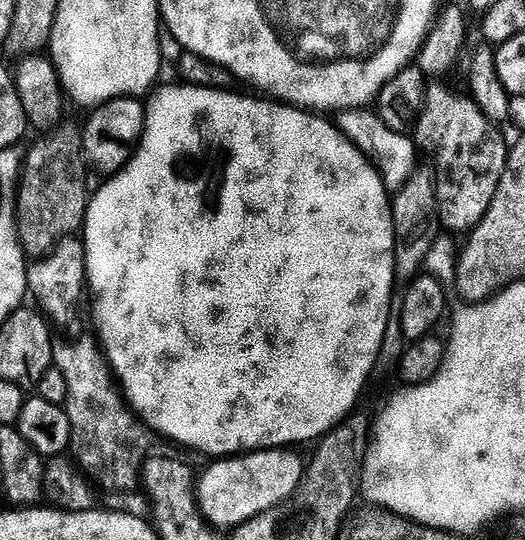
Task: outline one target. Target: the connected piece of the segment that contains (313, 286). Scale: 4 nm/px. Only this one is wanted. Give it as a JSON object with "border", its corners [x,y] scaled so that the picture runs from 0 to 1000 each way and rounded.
{"border":[[[335,152],[335,154],[337,154],[337,156],[322,156],[322,157],[318,157],[318,159],[316,159],[316,163],[307,163],[307,161],[301,161],[301,163],[299,163],[299,165],[297,165],[297,169],[293,169],[293,170],[291,170],[291,172],[290,172],[290,178],[291,178],[291,176],[293,176],[293,178],[291,178],[291,187],[288,187],[288,189],[286,189],[286,187],[282,187],[282,193],[280,193],[280,206],[278,206],[278,209],[276,209],[276,239],[274,239],[274,241],[272,241],[272,248],[270,248],[270,250],[269,250],[269,263],[267,263],[267,267],[263,267],[263,269],[261,269],[261,278],[259,278],[259,281],[255,281],[255,283],[253,283],[253,291],[250,291],[250,294],[248,294],[248,296],[246,296],[246,300],[244,300],[244,304],[240,304],[240,306],[238,306],[238,309],[236,309],[236,311],[232,311],[232,313],[230,313],[230,317],[229,317],[229,319],[225,319],[225,320],[221,320],[221,322],[215,322],[215,324],[210,324],[210,326],[208,326],[208,328],[206,328],[206,331],[202,331],[202,333],[208,333],[208,335],[204,335],[204,337],[202,337],[202,341],[200,341],[200,343],[196,343],[196,344],[194,344],[194,348],[192,348],[192,350],[189,350],[189,352],[187,352],[187,356],[185,356],[185,357],[181,357],[181,354],[179,354],[179,356],[177,356],[177,357],[175,357],[175,363],[173,363],[173,369],[171,369],[171,370],[170,370],[170,372],[168,372],[168,393],[166,393],[166,394],[164,394],[164,398],[162,398],[162,409],[160,409],[160,417],[158,417],[158,450],[160,450],[160,454],[162,454],[162,507],[164,507],[164,513],[166,513],[166,526],[168,526],[168,531],[170,531],[170,533],[171,533],[171,535],[173,535],[173,541],[175,541],[175,533],[177,533],[177,548],[179,548],[179,552],[181,552],[181,554],[185,554],[185,585],[187,585],[187,589],[189,589],[189,591],[192,591],[192,622],[190,622],[190,620],[189,620],[189,626],[190,626],[190,631],[192,631],[192,633],[194,633],[194,635],[196,635],[196,652],[198,652],[198,657],[200,657],[200,659],[202,659],[202,661],[204,661],[204,672],[206,672],[206,676],[208,676],[208,680],[210,680],[210,683],[213,683],[213,687],[215,687],[215,689],[217,689],[217,691],[219,691],[219,696],[221,696],[221,702],[223,702],[223,704],[225,704],[225,706],[227,706],[227,711],[229,711],[229,717],[230,717],[230,719],[232,719],[232,720],[234,720],[234,731],[236,731],[236,735],[238,735],[238,739],[240,739],[240,743],[242,743],[242,746],[244,746],[244,750],[246,750],[246,754],[248,754],[248,756],[251,756],[251,757],[253,757],[253,761],[255,761],[255,763],[259,763],[259,765],[261,765],[261,769],[263,769],[263,772],[267,772],[267,776],[269,776],[269,778],[270,778],[270,780],[274,780],[274,783],[278,783],[278,785],[282,785],[282,787],[284,787],[284,791],[286,791],[286,794],[290,794],[290,798],[291,798],[291,800],[293,800],[293,802],[299,802],[299,800],[309,800],[309,804],[310,804],[310,806],[314,806],[314,807],[324,807],[324,811],[326,811],[326,813],[330,813],[330,815],[331,815],[331,819],[333,819],[333,820],[337,820],[337,822],[354,822],[354,826],[356,826],[356,828],[360,828],[360,830],[370,830],[370,833],[371,833],[371,835],[375,835],[375,837],[392,837],[392,841],[394,841],[394,843],[398,843],[398,848],[442,848],[442,846],[448,846],[448,844],[457,844],[457,843],[461,843],[461,841],[472,841],[472,839],[478,839],[478,837],[495,837],[495,835],[499,835],[499,833],[503,833],[503,831],[507,831],[507,830],[531,830],[531,831],[541,831],[541,830],[543,830],[543,828],[545,828],[545,826],[566,826],[566,824],[558,824],[558,822],[581,822],[581,820],[585,820],[585,819],[587,819],[587,815],[598,815],[598,819],[604,819],[604,817],[610,817],[610,815],[611,815],[611,813],[613,813],[613,809],[617,809],[617,807],[619,807],[619,806],[621,806],[621,804],[625,804],[625,802],[629,802],[629,800],[632,800],[632,798],[636,798],[636,794],[640,794],[640,793],[642,793],[642,791],[644,791],[644,787],[648,787],[648,785],[650,785],[650,783],[651,783],[651,780],[650,780],[650,781],[648,781],[648,778],[650,778],[650,776],[653,776],[653,774],[655,774],[655,770],[657,770],[657,769],[661,769],[661,767],[663,767],[663,763],[665,763],[665,761],[669,761],[669,759],[670,759],[670,756],[672,756],[672,754],[676,754],[676,752],[678,752],[678,748],[680,748],[680,739],[684,739],[684,737],[686,737],[686,733],[688,733],[688,724],[691,724],[691,722],[693,722],[693,719],[695,719],[695,709],[699,709],[699,707],[701,707],[701,704],[703,704],[703,694],[707,694],[707,693],[709,693],[709,689],[710,689],[710,680],[714,680],[714,678],[716,678],[716,674],[718,674],[718,657],[722,657],[722,656],[724,656],[724,652],[726,652],[726,643],[730,643],[730,641],[731,641],[731,637],[733,637],[733,613],[737,613],[737,611],[739,611],[739,607],[741,607],[741,561],[745,561],[745,559],[747,559],[747,556],[749,556],[749,526],[750,526],[750,528],[752,528],[752,498],[750,498],[750,493],[749,493],[749,469],[750,469],[750,467],[754,467],[754,465],[756,465],[756,428],[754,428],[754,426],[752,426],[752,424],[750,424],[750,422],[749,422],[749,387],[747,387],[747,383],[745,383],[745,363],[743,363],[743,357],[741,357],[741,356],[737,356],[737,354],[735,354],[735,348],[733,348],[733,344],[731,344],[731,337],[728,337],[728,335],[726,335],[726,330],[724,330],[724,322],[722,322],[722,320],[720,320],[720,319],[718,319],[718,313],[714,313],[714,311],[712,311],[712,309],[710,309],[710,306],[709,306],[709,304],[707,304],[707,302],[705,302],[705,296],[703,296],[703,293],[701,293],[701,289],[697,289],[697,287],[695,287],[695,285],[693,285],[693,283],[690,283],[690,281],[688,281],[688,280],[684,280],[684,278],[682,278],[682,276],[680,276],[680,272],[676,272],[676,270],[674,270],[674,267],[672,267],[672,265],[669,265],[669,261],[667,261],[667,259],[665,259],[665,257],[661,257],[661,256],[659,256],[659,254],[657,254],[657,250],[655,250],[655,248],[651,248],[651,244],[650,244],[650,239],[648,239],[648,237],[644,237],[644,235],[642,235],[642,231],[640,231],[640,228],[634,228],[634,226],[629,226],[629,224],[627,224],[627,230],[625,230],[625,226],[623,226],[623,224],[619,224],[619,222],[625,222],[625,220],[621,220],[621,217],[619,217],[619,215],[617,215],[617,213],[611,213],[611,211],[598,211],[598,209],[596,209],[596,207],[594,207],[594,206],[589,206],[589,204],[583,204],[583,202],[577,202],[577,200],[570,200],[570,198],[564,198],[564,196],[552,196],[552,194],[549,194],[549,193],[545,193],[545,191],[541,191],[541,189],[522,189],[522,187],[520,187],[520,185],[518,185],[518,183],[512,183],[512,181],[497,181],[497,183],[505,183],[505,185],[488,185],[488,181],[486,181],[486,180],[482,180],[482,178],[457,178],[457,174],[455,174],[455,172],[451,172],[451,170],[419,170],[419,167],[417,167],[417,165],[413,165],[413,159],[400,159],[400,161],[396,161],[396,163],[377,163],[377,161],[375,161],[375,157],[371,157],[371,156],[362,156],[362,154],[358,154],[358,152]]]}

